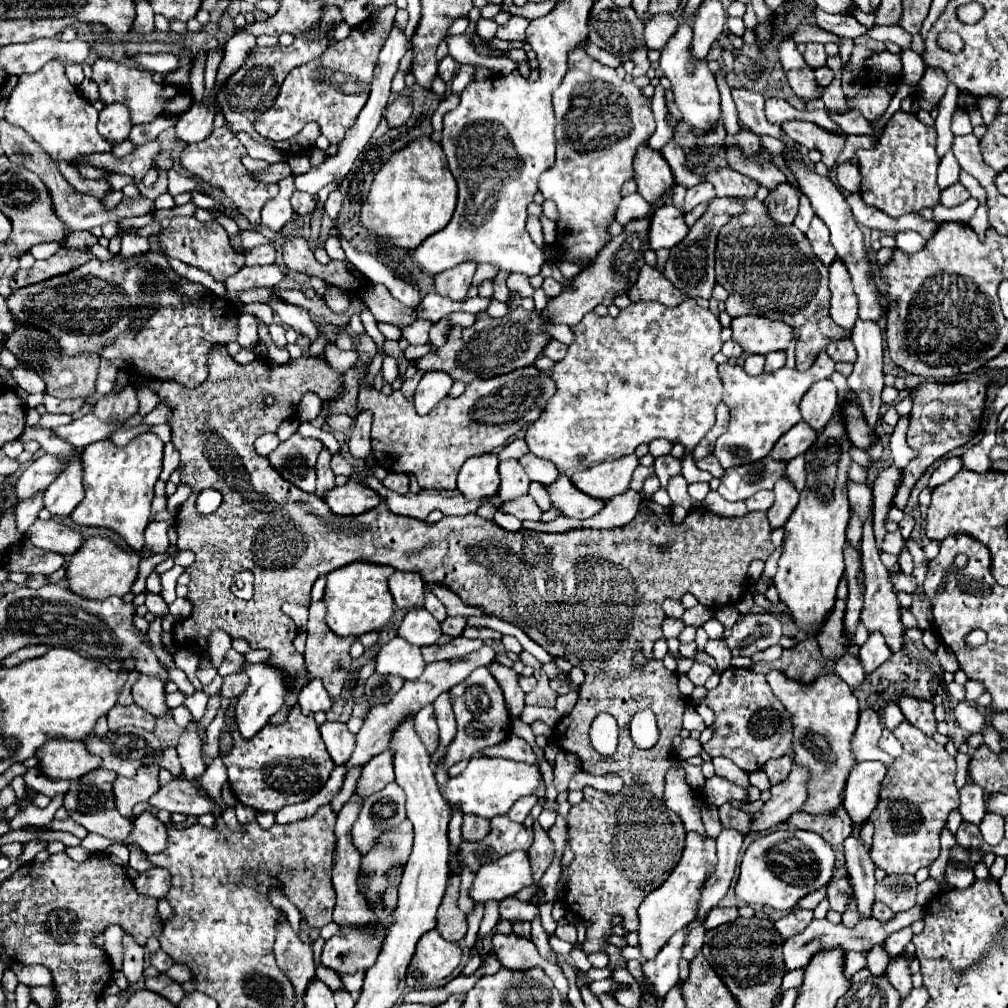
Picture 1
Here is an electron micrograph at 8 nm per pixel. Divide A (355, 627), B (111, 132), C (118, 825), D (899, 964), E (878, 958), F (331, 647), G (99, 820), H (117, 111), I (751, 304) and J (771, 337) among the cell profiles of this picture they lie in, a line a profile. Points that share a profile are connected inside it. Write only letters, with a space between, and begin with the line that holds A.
A
B H
C G
D
E
F
I
J

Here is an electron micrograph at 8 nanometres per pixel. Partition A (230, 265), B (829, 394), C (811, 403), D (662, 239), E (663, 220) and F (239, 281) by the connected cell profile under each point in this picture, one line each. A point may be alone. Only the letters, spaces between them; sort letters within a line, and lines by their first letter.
A
B C
D E
F

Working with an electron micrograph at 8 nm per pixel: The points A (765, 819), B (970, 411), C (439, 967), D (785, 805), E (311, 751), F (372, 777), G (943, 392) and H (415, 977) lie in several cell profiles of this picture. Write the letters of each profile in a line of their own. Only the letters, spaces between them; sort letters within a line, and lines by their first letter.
A D
B G
C H
E
F

